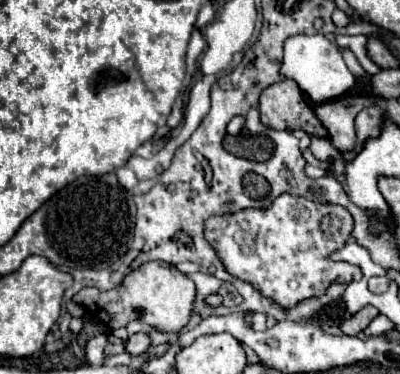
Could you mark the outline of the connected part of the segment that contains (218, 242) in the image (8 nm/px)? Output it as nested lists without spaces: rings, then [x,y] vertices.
[[[282,193],[266,209],[242,209],[208,217],[204,237],[230,275],[250,281],[264,297],[270,297],[282,309],[290,309],[298,301],[320,297],[332,283],[350,283],[362,277],[356,265],[330,259],[330,253],[348,241],[352,229],[354,219],[342,205],[322,205]]]

